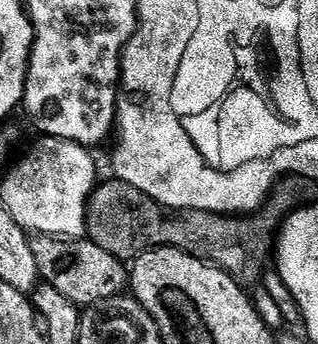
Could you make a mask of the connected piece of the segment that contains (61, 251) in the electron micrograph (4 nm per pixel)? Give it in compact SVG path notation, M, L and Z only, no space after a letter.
M32 235L30 242L34 261L43 282L54 285L58 293L70 297L77 307L87 309L95 303L125 294L130 283L130 271L114 253L106 253L102 245L87 237L63 239L57 235Z

